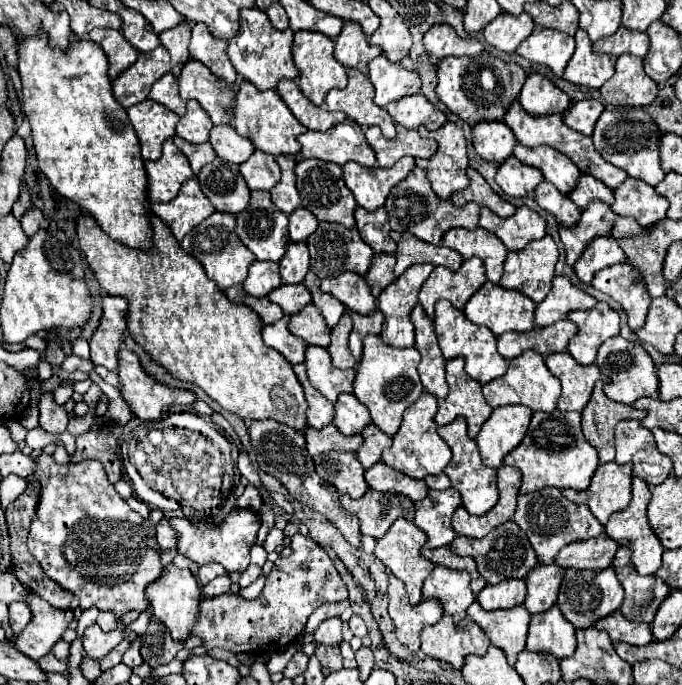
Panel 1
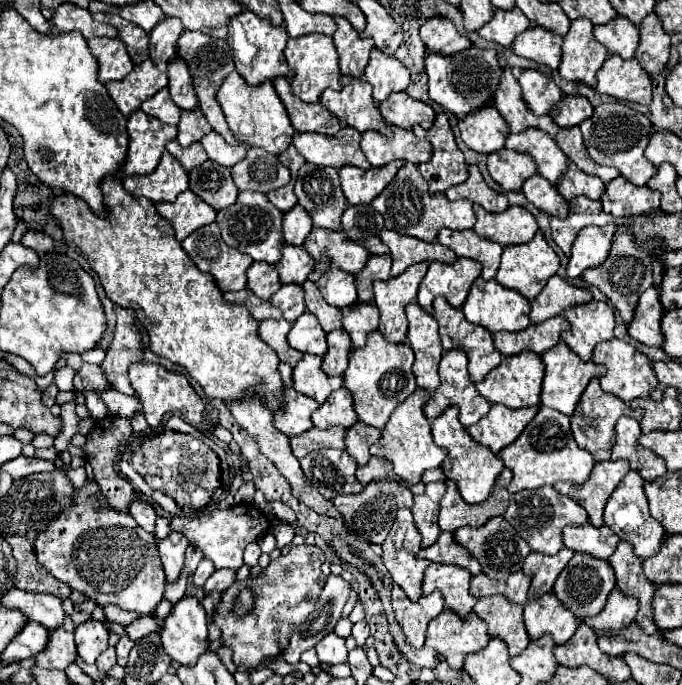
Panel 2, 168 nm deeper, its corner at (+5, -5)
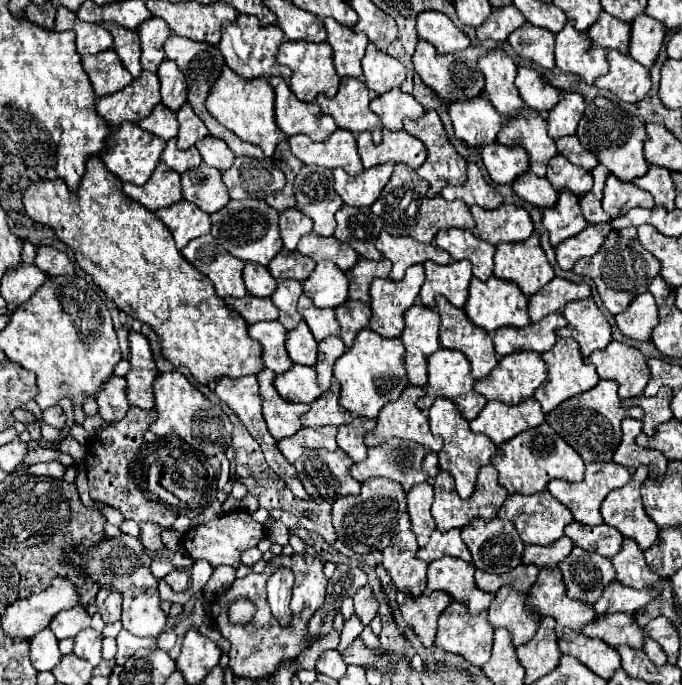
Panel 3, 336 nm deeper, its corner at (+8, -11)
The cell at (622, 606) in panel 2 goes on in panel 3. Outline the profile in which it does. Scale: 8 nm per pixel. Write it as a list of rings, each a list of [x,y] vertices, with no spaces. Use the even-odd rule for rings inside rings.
[[[613,581],[609,587],[605,587],[601,599],[593,605],[595,615],[613,615],[613,613],[635,613],[647,601],[653,599],[653,595],[659,595],[657,591],[637,591],[631,587],[621,585],[619,581]]]

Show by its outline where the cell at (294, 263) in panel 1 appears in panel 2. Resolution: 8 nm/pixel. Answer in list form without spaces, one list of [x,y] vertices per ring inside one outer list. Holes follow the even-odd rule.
[[[284,245],[282,259],[274,267],[280,273],[282,283],[302,285],[308,279],[308,273],[314,269],[314,261],[304,247]]]

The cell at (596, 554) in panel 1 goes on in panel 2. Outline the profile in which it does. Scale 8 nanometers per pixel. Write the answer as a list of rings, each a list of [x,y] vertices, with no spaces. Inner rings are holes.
[[[584,523],[584,525],[568,525],[564,529],[566,547],[574,551],[590,553],[592,557],[598,557],[598,559],[608,559],[616,551],[618,543],[620,543],[620,537],[616,537],[616,533],[606,525],[594,527],[590,523]]]

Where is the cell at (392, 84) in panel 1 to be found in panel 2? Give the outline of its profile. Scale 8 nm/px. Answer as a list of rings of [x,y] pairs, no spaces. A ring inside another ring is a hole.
[[[380,49],[370,51],[364,77],[374,87],[374,103],[384,101],[394,91],[404,91],[410,83],[410,71],[396,57],[386,55]]]

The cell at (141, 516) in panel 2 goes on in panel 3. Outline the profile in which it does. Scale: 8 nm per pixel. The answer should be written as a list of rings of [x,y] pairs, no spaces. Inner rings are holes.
[[[141,523],[141,543],[145,545],[145,549],[149,551],[161,551],[163,549],[163,541],[161,541],[161,527],[157,527],[155,523]]]

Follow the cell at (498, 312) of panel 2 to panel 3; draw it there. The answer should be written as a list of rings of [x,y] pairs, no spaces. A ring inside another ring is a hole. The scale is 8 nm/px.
[[[493,275],[487,281],[479,281],[477,277],[471,279],[465,313],[471,319],[471,323],[485,329],[487,333],[497,331],[499,327],[525,327],[531,323],[529,315],[527,315],[527,297],[521,293],[521,289],[509,281],[501,281]]]

